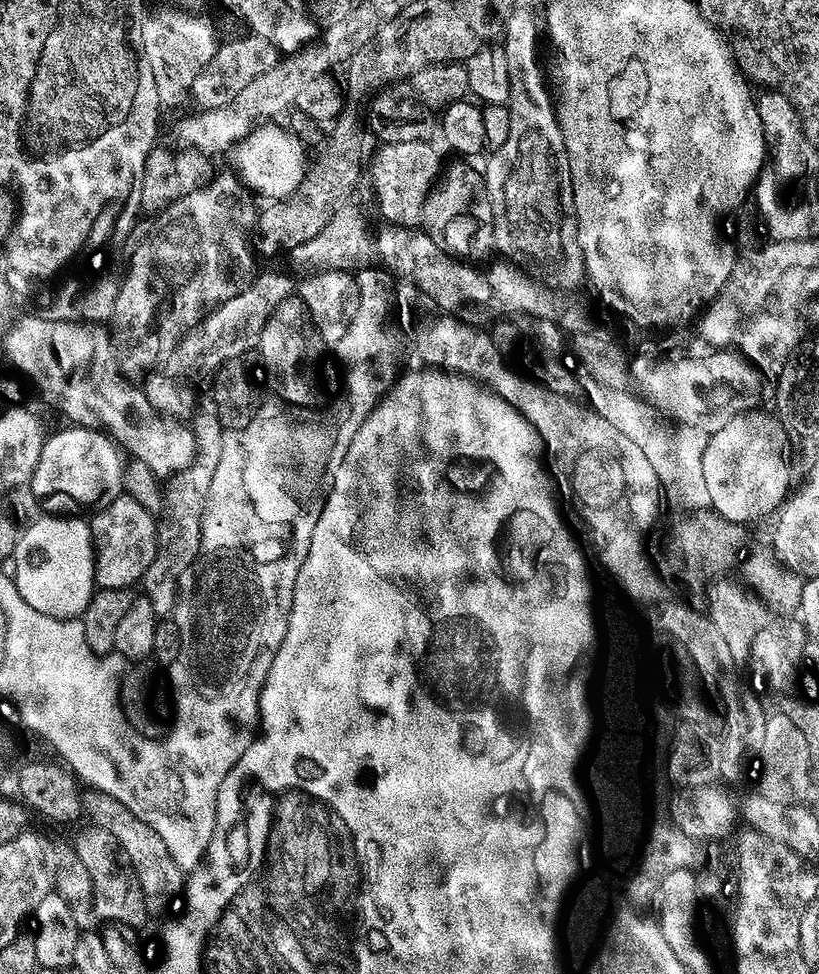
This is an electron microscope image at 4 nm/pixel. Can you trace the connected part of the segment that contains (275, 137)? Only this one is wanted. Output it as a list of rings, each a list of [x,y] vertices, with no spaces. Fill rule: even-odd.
[[[260,122],[230,148],[231,171],[249,193],[265,196],[265,201],[284,200],[302,182],[306,167],[305,145],[287,127],[276,122]]]

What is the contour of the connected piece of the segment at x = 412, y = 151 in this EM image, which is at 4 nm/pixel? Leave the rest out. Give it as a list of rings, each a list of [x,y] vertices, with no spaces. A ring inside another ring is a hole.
[[[423,140],[394,142],[393,144],[380,144],[373,156],[371,153],[366,176],[367,179],[368,176],[372,179],[372,188],[376,191],[376,208],[385,216],[383,219],[387,223],[419,225],[422,202],[438,172],[436,152],[430,145],[431,143]]]

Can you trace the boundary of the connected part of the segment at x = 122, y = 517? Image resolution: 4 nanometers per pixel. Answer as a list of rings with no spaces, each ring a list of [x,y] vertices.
[[[117,496],[110,506],[93,512],[90,516],[92,529],[92,553],[96,556],[96,588],[129,588],[144,579],[150,562],[156,553],[157,521],[134,498]]]

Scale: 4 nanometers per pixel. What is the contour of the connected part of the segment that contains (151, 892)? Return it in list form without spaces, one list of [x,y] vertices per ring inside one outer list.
[[[88,790],[83,793],[82,799],[83,815],[89,816],[92,819],[89,821],[95,827],[110,830],[110,834],[114,834],[118,846],[128,860],[128,865],[131,866],[133,874],[142,886],[142,894],[146,898],[149,913],[156,914],[159,908],[166,907],[175,896],[177,899],[184,889],[186,873],[178,866],[178,862],[174,862],[174,858],[170,858],[170,850],[166,850],[166,842],[162,842],[162,838],[158,838],[158,834],[154,834],[154,830],[150,830],[150,826],[146,826],[142,818],[130,814],[130,810],[126,810],[126,806],[118,802],[118,798],[110,798],[110,794],[105,792]]]

